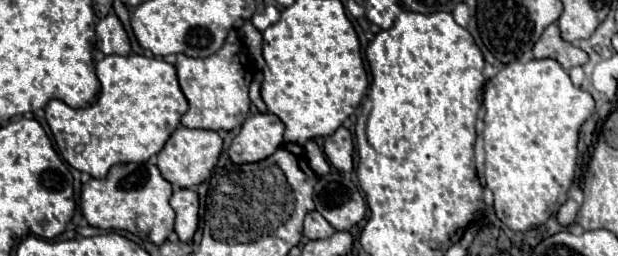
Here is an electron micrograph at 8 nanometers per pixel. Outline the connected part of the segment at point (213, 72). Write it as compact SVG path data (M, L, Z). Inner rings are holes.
M235 31L229 33L229 39L225 45L205 57L205 59L193 59L183 53L177 55L177 77L183 95L189 101L189 111L183 115L181 123L191 129L211 129L211 131L231 131L239 127L247 115L249 115L249 83L247 81L247 71L243 65L243 45L237 37Z

